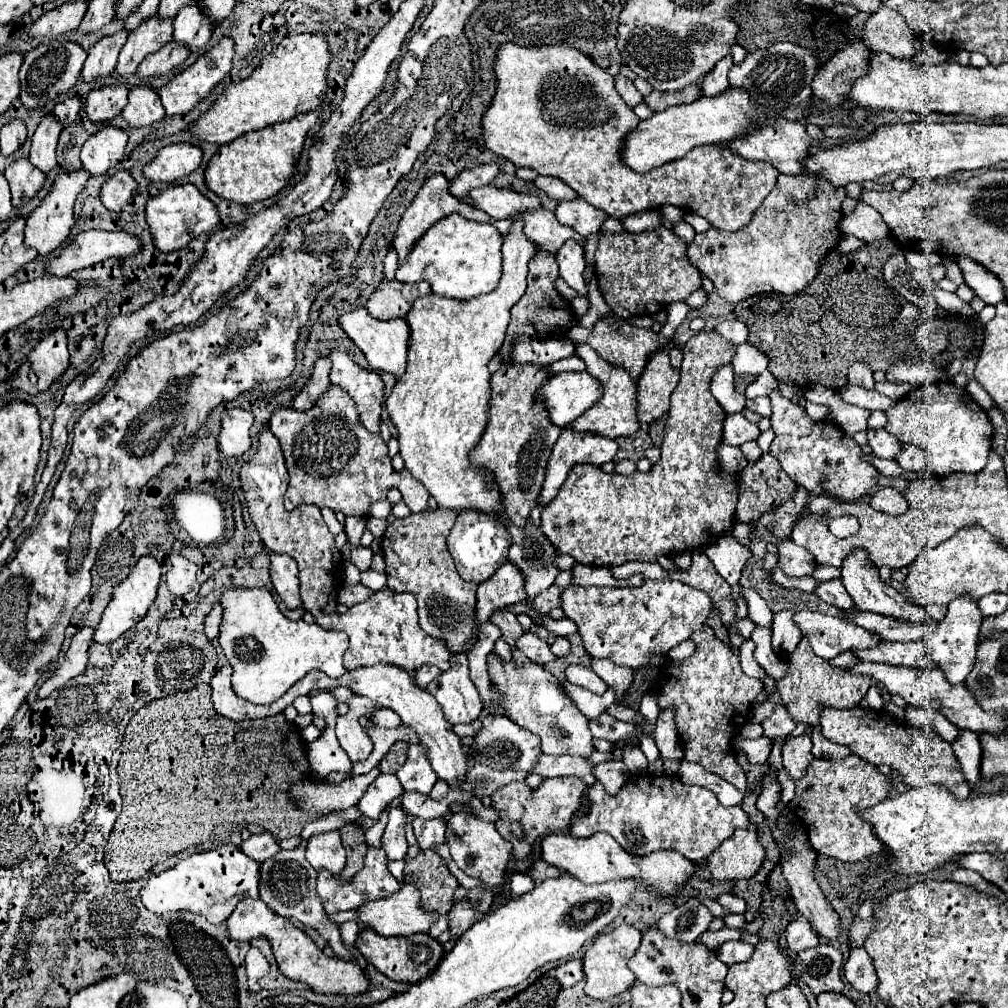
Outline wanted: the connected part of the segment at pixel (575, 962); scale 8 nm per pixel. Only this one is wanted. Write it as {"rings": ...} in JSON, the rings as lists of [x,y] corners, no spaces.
{"rings":[[[571,959],[555,969],[555,979],[561,983],[561,987],[571,987],[583,979],[583,963],[581,959]]]}

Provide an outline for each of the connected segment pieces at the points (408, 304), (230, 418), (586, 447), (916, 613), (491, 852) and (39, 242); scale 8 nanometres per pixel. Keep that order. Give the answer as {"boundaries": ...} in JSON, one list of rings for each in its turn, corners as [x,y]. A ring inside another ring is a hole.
{"boundaries":[[[[381,281],[379,289],[367,301],[367,309],[375,319],[405,319],[413,309],[417,297],[425,297],[431,293],[431,285],[425,281],[419,283],[401,283],[401,281]]],[[[227,409],[223,413],[223,429],[219,433],[219,449],[225,457],[241,457],[251,449],[249,429],[255,415],[245,409]]],[[[563,427],[563,433],[551,453],[539,499],[543,499],[543,503],[547,505],[557,495],[557,489],[563,485],[567,473],[575,463],[603,465],[607,461],[613,461],[615,453],[617,443],[613,439],[587,431],[575,431],[573,427]]],[[[857,549],[851,551],[841,565],[841,581],[845,585],[845,589],[849,591],[849,595],[855,601],[855,607],[861,611],[873,611],[873,613],[881,613],[881,615],[891,615],[891,617],[901,617],[907,621],[927,621],[929,615],[923,607],[915,607],[911,603],[905,601],[905,597],[901,593],[897,593],[893,587],[889,587],[885,581],[881,581],[879,577],[879,569],[875,567],[875,563],[871,563],[869,555],[865,549]]],[[[455,813],[447,821],[447,843],[451,847],[451,857],[469,877],[477,877],[487,885],[503,885],[513,845],[501,837],[493,823],[485,823],[483,819],[473,819],[463,813]]],[[[75,171],[75,175],[67,175],[61,173],[55,181],[55,185],[51,187],[49,195],[43,199],[43,203],[31,213],[31,217],[27,217],[27,225],[25,225],[25,245],[35,249],[39,255],[49,255],[51,251],[55,251],[57,247],[61,247],[65,243],[65,239],[69,237],[73,225],[75,225],[75,215],[73,215],[73,207],[77,201],[77,195],[83,191],[87,179],[91,175],[87,175],[87,171]]]]}

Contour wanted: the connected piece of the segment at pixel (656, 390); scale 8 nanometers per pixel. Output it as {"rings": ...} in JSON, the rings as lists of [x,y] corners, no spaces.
{"rings":[[[655,353],[639,377],[639,421],[653,423],[671,409],[671,393],[679,385],[679,369],[671,367],[669,353]]]}

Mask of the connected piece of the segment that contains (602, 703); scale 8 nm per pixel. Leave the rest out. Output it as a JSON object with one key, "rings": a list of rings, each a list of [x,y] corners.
{"rings":[[[561,681],[561,689],[567,693],[567,697],[571,697],[575,701],[575,705],[587,715],[587,719],[597,717],[609,705],[615,703],[615,689],[613,687],[609,687],[603,695],[593,695],[593,693],[581,689],[581,687],[575,687],[567,681]]]}

